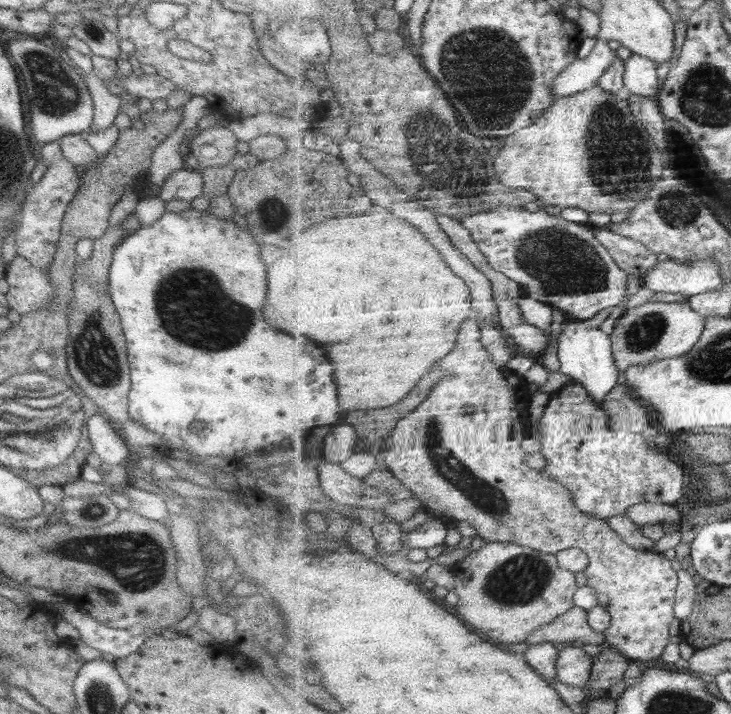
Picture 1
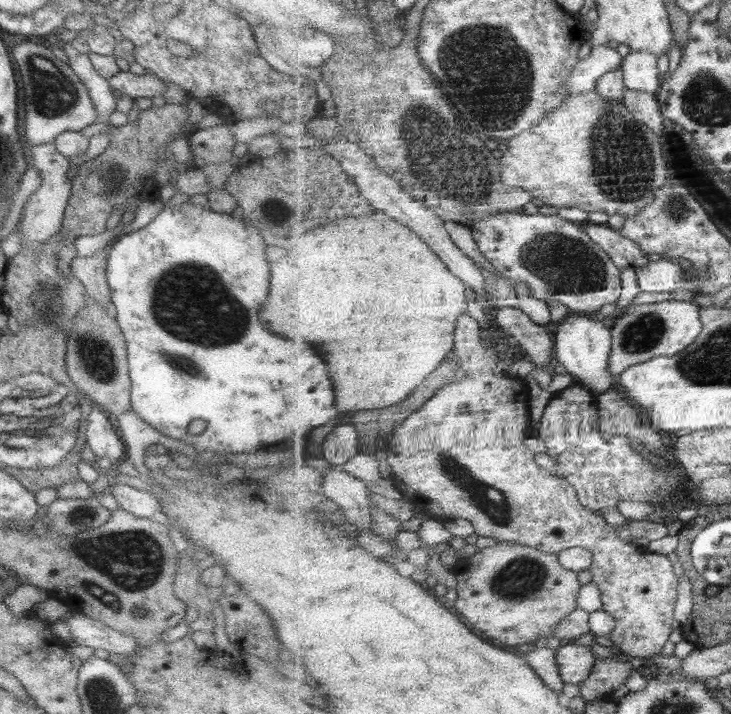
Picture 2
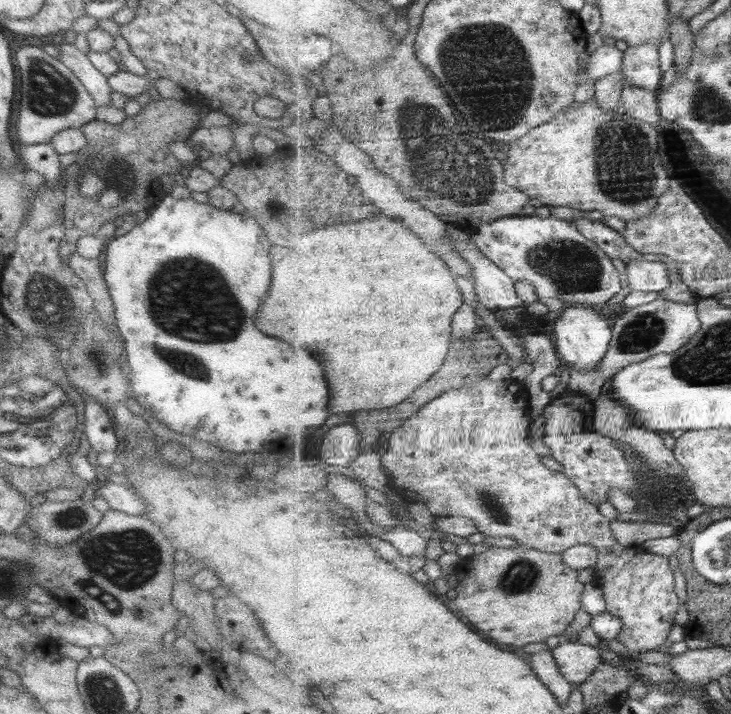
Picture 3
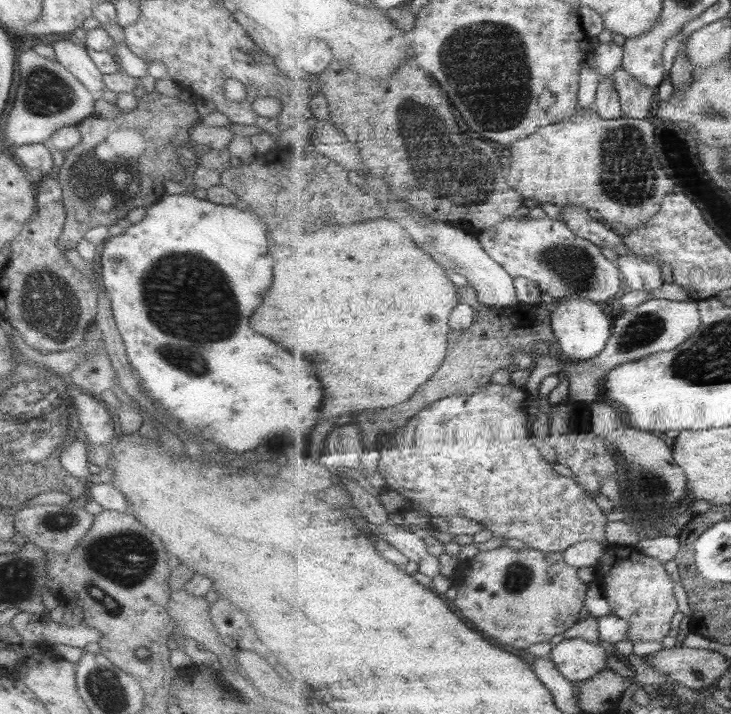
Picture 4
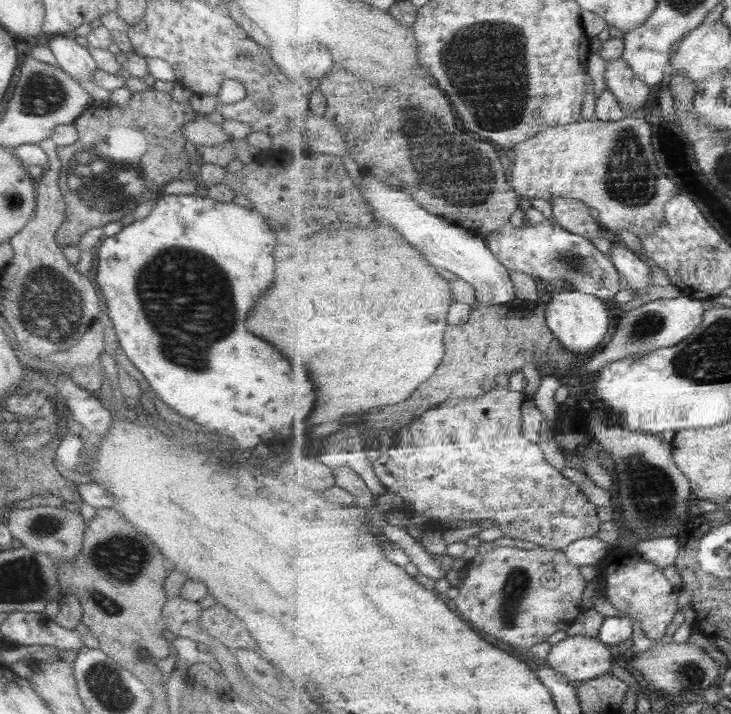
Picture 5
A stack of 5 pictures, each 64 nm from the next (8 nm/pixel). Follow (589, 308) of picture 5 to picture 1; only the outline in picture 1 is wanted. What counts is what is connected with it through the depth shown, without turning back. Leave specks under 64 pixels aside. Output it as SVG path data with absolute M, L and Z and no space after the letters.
M567 319L566 327L559 337L558 356L561 361L559 372L571 376L572 381L589 390L594 400L602 408L610 392L621 382L620 369L613 347L613 336L598 327L591 327L582 320Z

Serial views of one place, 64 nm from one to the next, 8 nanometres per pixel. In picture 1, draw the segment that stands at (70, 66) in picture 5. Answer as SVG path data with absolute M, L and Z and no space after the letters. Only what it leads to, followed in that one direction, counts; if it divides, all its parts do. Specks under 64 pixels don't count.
M66 48L66 52L88 85L95 108L92 126L95 127L96 132L104 131L114 124L116 116L121 112L124 99L112 94L108 90L108 86L104 85L103 81L95 75L93 63L89 56L84 56L72 48Z

